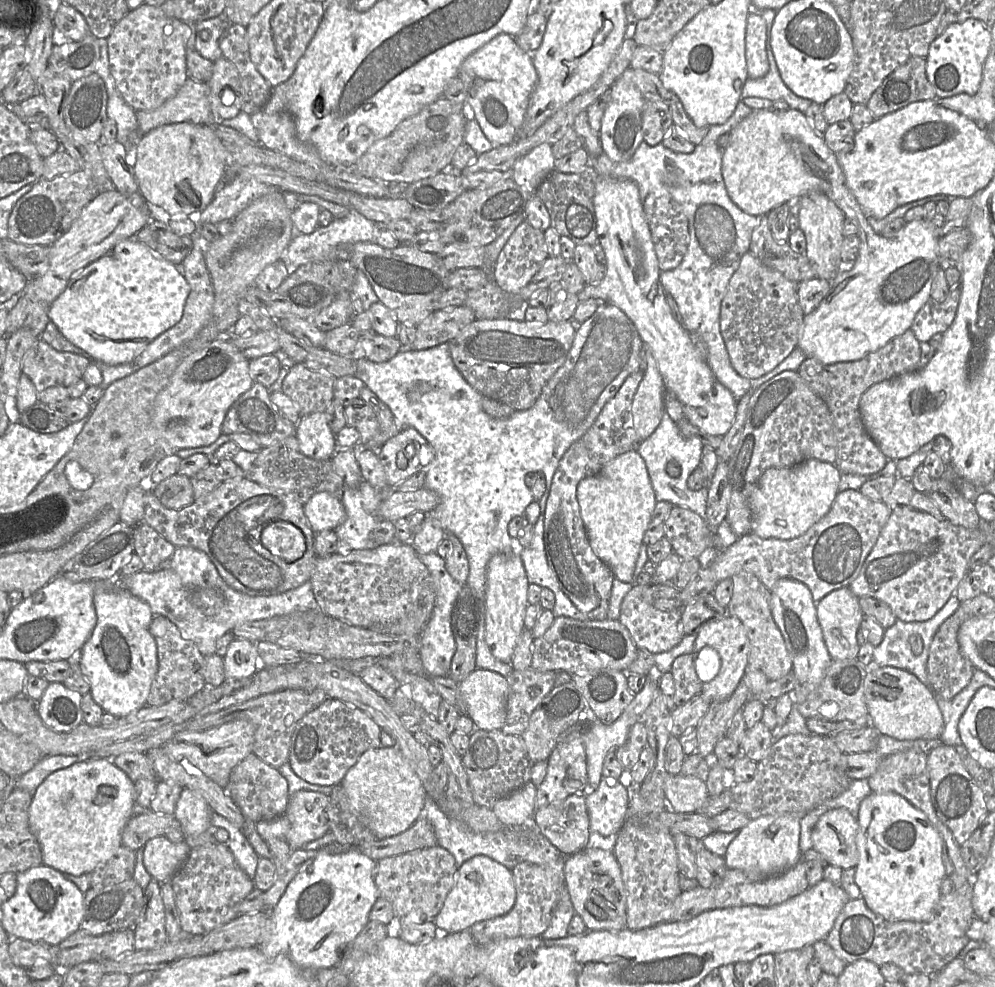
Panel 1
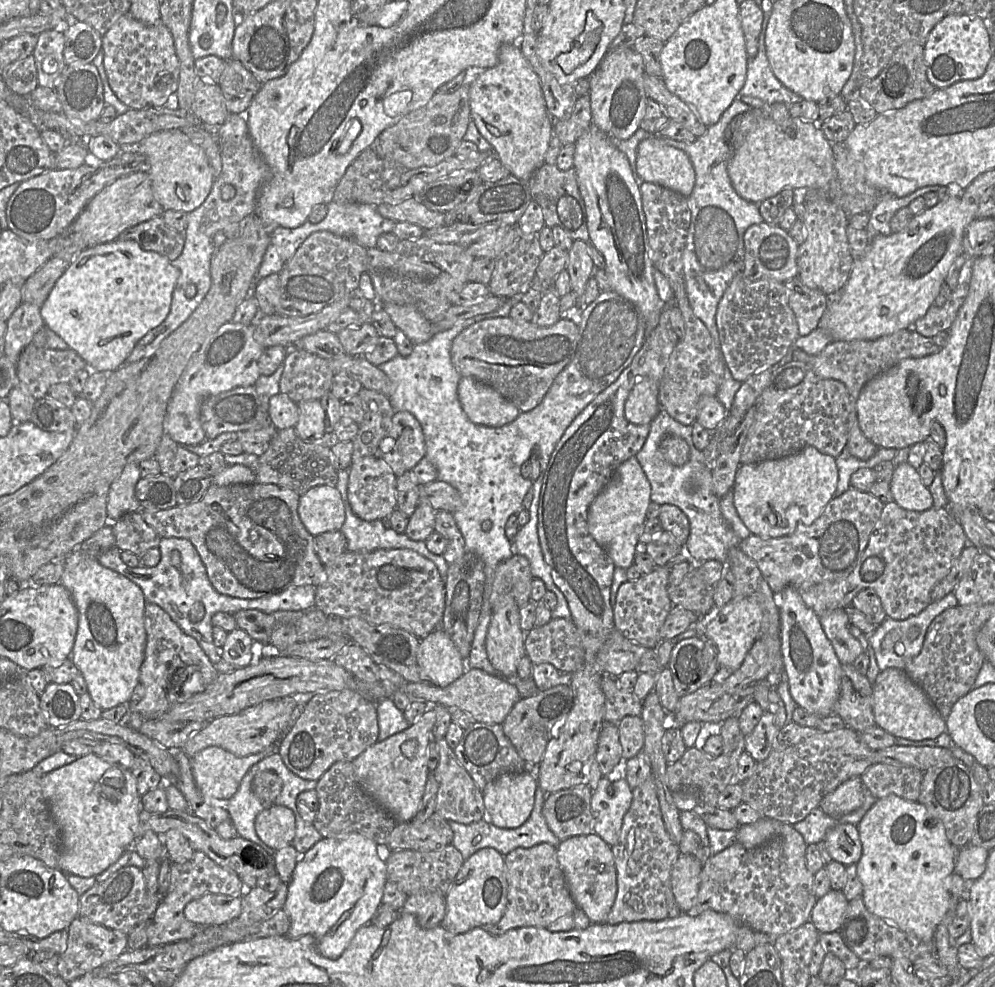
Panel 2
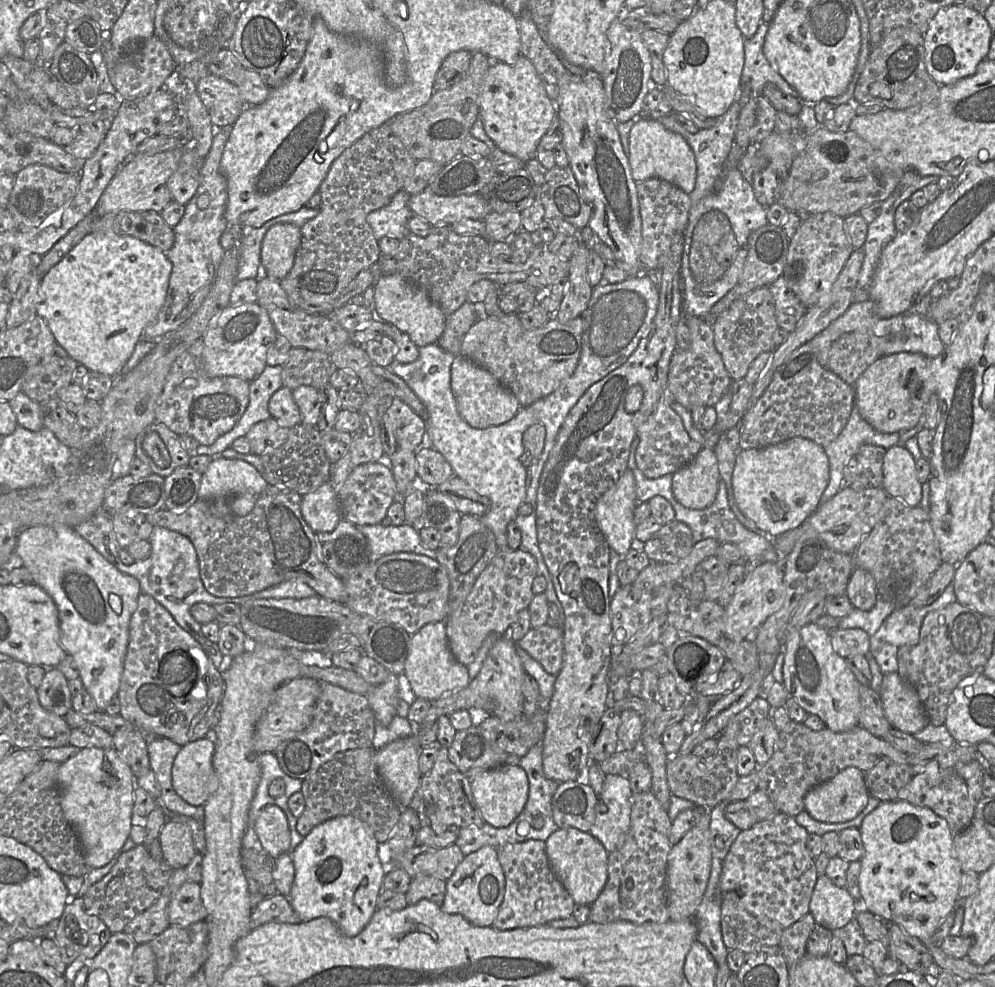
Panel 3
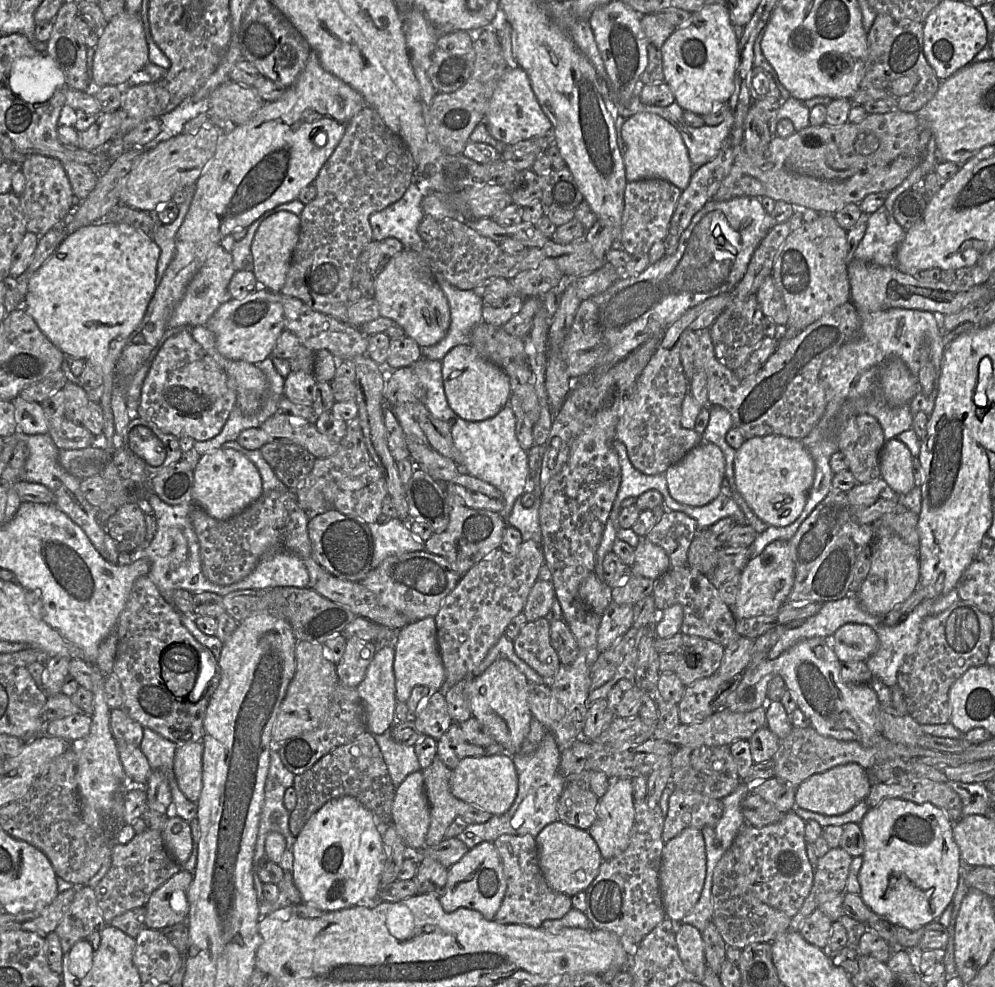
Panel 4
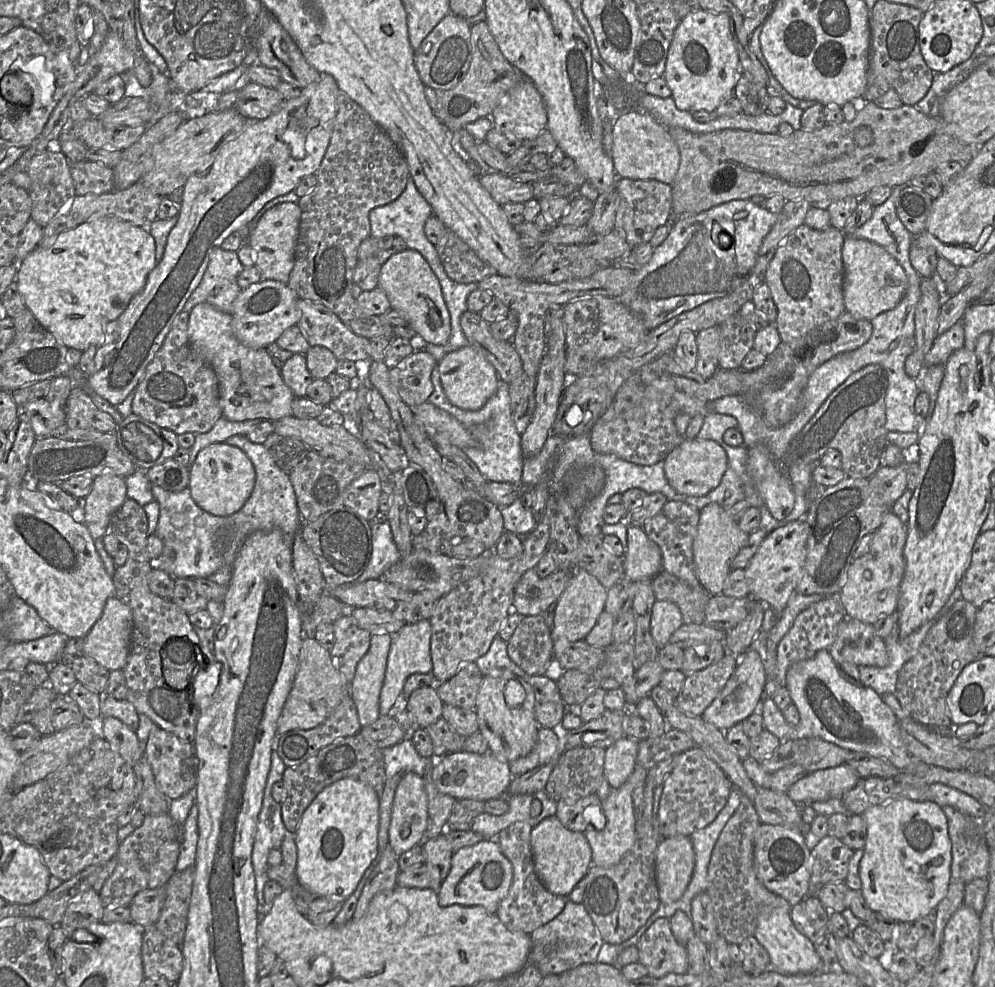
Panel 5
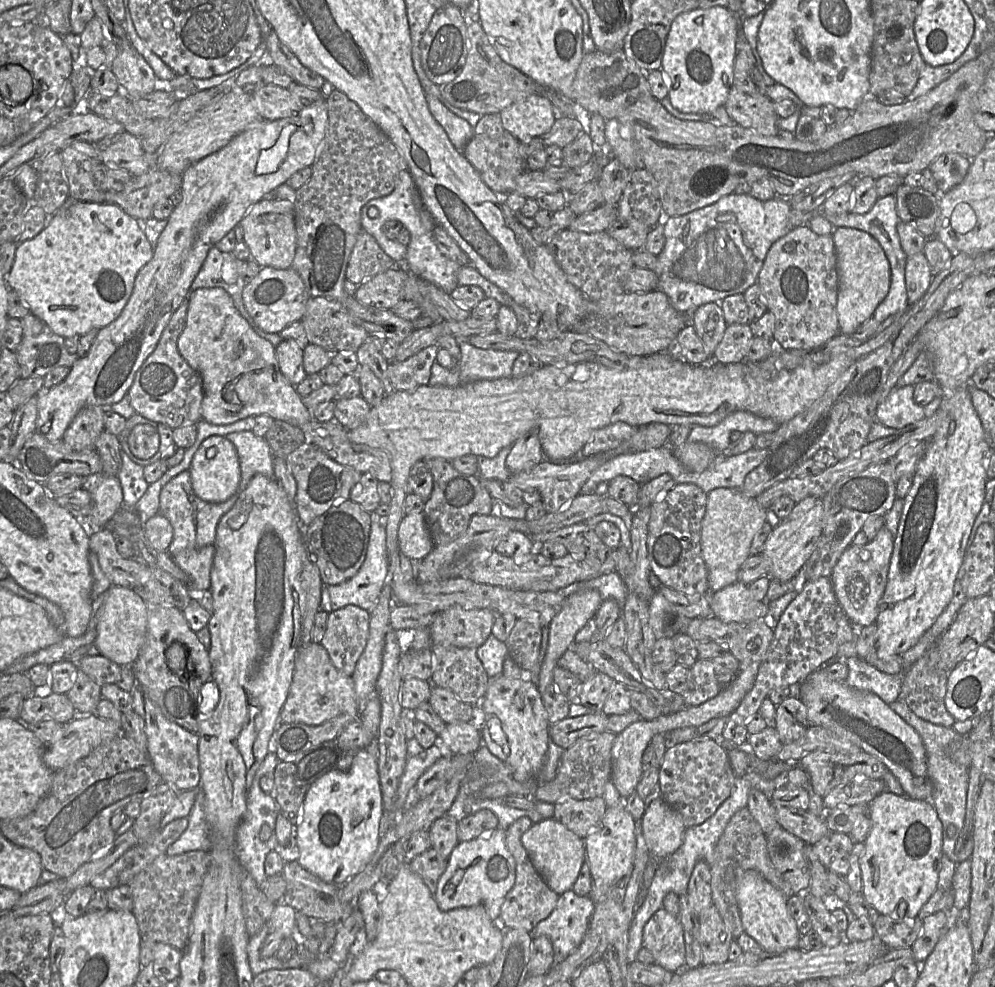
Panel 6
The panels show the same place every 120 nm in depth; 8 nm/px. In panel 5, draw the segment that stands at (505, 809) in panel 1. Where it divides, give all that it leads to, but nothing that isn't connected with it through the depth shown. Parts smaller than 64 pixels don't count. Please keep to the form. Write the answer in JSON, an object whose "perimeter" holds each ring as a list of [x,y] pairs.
{"perimeter":[[[465,751],[449,753],[433,768],[432,779],[443,793],[455,799],[473,799],[489,801],[500,798],[508,793],[512,779],[508,762],[501,761],[493,754],[476,754]]]}

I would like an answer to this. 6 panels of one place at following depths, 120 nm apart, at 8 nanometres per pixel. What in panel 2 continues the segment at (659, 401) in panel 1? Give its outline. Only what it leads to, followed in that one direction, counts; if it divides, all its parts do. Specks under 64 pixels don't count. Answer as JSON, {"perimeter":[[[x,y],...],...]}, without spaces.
{"perimeter":[[[640,378],[625,402],[626,419],[637,425],[650,424],[659,411],[659,385],[649,378]]]}

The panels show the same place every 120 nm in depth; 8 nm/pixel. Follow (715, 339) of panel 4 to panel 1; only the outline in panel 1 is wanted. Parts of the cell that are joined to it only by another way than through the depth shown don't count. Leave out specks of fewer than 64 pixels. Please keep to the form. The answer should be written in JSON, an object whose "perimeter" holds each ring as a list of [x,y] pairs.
{"perimeter":[[[747,252],[733,274],[722,300],[720,331],[735,371],[749,380],[758,379],[783,362],[797,347],[805,314],[799,304],[797,282],[765,266],[753,253]]]}

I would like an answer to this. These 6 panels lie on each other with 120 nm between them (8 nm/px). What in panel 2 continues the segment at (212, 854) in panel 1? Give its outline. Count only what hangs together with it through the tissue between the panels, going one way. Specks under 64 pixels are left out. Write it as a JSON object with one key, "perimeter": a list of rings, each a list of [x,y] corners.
{"perimeter":[[[195,851],[192,858],[182,864],[171,863],[168,891],[152,915],[150,922],[147,923],[147,946],[189,940],[201,930],[201,927],[205,927],[193,923],[185,917],[184,908],[190,901],[206,894],[242,897],[245,889],[245,885],[236,873],[219,866],[204,852]]]}

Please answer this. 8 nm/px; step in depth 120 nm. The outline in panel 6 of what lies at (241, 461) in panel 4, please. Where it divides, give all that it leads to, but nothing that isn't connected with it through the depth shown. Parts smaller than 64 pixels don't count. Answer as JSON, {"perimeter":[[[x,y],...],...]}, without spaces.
{"perimeter":[[[224,436],[205,439],[193,456],[189,471],[194,493],[206,502],[222,503],[239,491],[241,469],[237,450]]]}

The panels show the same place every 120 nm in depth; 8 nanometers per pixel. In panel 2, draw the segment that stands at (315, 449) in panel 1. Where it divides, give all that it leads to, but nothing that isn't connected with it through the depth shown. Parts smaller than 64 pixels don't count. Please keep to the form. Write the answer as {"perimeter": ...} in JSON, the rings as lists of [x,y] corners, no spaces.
{"perimeter":[[[320,400],[302,401],[299,406],[299,420],[295,426],[300,439],[315,442],[325,434],[325,411]]]}

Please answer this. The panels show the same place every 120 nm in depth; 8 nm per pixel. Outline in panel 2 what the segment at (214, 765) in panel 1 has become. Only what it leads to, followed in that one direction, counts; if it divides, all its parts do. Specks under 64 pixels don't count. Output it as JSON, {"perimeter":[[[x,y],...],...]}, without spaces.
{"perimeter":[[[287,696],[263,702],[233,715],[213,719],[194,733],[181,749],[189,758],[210,746],[221,747],[238,757],[278,752],[279,744],[291,728],[291,717],[298,704],[297,698]]]}

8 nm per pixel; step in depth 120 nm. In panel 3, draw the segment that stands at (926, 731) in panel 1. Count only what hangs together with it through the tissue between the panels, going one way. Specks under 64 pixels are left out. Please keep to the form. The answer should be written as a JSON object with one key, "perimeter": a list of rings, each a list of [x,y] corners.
{"perimeter":[[[898,672],[883,675],[879,696],[892,728],[914,735],[929,724],[916,690]]]}

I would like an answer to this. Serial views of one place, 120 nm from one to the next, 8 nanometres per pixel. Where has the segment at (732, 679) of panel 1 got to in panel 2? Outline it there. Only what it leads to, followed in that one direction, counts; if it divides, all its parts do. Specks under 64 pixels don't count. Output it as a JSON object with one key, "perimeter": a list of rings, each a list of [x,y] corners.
{"perimeter":[[[733,598],[723,608],[714,608],[708,614],[710,621],[705,625],[703,638],[712,641],[718,650],[718,672],[712,680],[724,682],[739,669],[754,642],[759,638],[763,614],[756,600],[750,598]]]}

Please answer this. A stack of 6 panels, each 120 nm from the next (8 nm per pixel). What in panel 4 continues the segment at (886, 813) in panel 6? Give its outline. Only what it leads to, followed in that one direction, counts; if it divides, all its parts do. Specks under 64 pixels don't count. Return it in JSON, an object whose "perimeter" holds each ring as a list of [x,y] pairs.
{"perimeter":[[[887,799],[870,808],[859,825],[865,843],[858,874],[860,896],[864,904],[893,925],[910,931],[937,921],[952,901],[960,868],[960,850],[953,837],[953,823],[946,814],[931,803],[916,804],[903,799]]]}

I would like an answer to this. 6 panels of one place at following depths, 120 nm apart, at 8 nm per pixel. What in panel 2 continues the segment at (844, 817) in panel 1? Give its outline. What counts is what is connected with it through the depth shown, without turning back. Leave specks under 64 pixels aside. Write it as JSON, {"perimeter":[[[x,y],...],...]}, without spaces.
{"perimeter":[[[839,824],[826,833],[824,841],[832,859],[845,866],[857,864],[862,856],[862,844],[856,825]]]}

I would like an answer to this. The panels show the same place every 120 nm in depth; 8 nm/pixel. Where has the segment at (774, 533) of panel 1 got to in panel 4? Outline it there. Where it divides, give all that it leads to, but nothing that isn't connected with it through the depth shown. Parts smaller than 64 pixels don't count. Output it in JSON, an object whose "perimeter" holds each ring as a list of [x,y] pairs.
{"perimeter":[[[779,435],[753,437],[737,450],[734,475],[737,489],[752,511],[769,526],[785,527],[803,511],[815,464],[800,440]]]}

